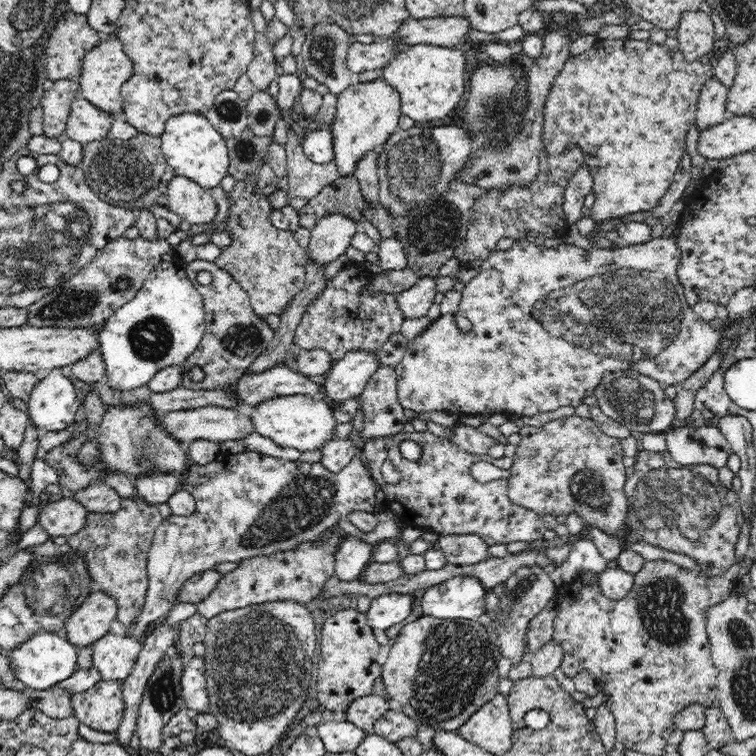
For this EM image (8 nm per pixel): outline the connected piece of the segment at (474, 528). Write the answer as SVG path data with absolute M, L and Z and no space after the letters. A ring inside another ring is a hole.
M417 430L413 432L400 431L393 435L368 439L361 443L360 454L377 486L390 500L390 507L403 523L404 528L418 527L424 530L432 530L441 536L474 534L482 538L488 547L499 544L509 545L512 542L531 543L543 539L547 531L542 515L513 503L509 499L508 479L496 479L481 483L472 476L471 468L475 462L489 462L498 468L509 469L513 464L513 459L505 456L501 459L494 459L489 454L474 454L464 450L454 441L438 437L430 431L418 432ZM406 439L414 440L422 446L422 458L418 462L410 462L400 454L398 443ZM386 460L400 473L400 479L395 484L388 483L382 477L380 469Z

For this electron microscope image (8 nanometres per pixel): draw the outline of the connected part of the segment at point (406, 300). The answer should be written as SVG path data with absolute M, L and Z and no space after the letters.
M419 277L414 286L396 294L406 319L426 316L434 304L434 296L439 292L437 286L434 277Z

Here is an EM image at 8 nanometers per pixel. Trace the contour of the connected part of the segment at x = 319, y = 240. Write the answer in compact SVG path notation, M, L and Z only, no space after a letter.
M332 213L315 223L311 231L311 241L306 248L308 260L316 259L320 263L332 262L346 252L359 231L359 222L346 213Z

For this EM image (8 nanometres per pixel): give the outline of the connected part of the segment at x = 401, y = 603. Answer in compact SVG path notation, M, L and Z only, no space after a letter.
M390 594L372 599L366 615L372 628L386 631L404 622L412 612L414 612L412 594Z

